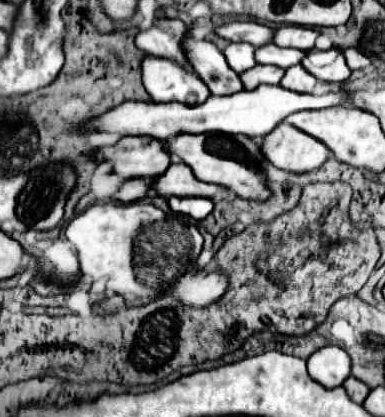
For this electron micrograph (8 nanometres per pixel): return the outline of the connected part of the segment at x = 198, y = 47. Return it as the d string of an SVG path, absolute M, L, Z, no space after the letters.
M187 34L185 52L191 66L195 68L199 78L203 78L213 96L227 96L243 90L241 78L229 68L223 52L215 44L207 40L193 40Z

